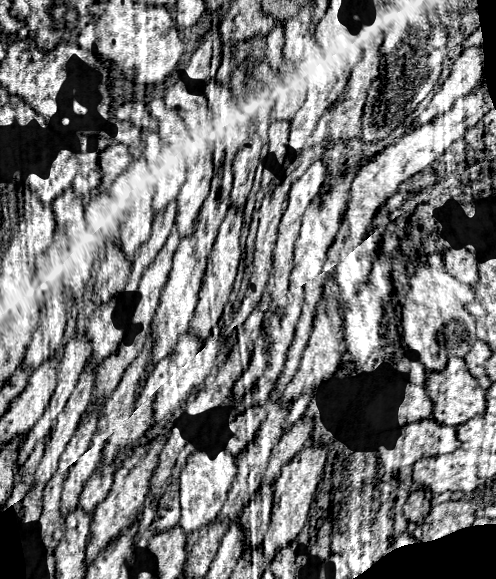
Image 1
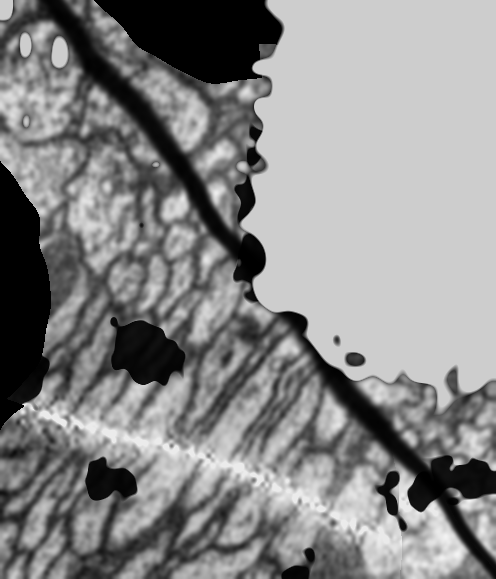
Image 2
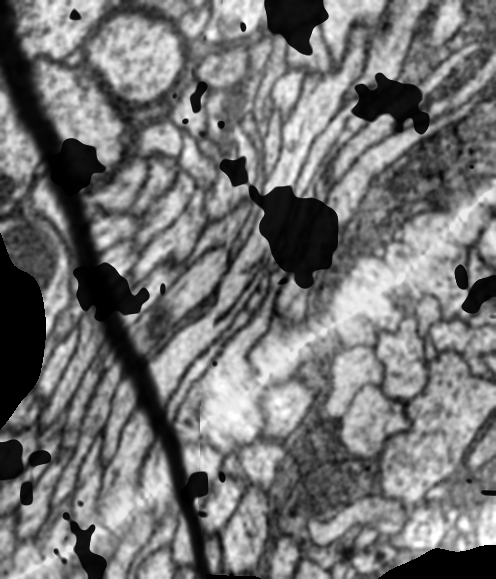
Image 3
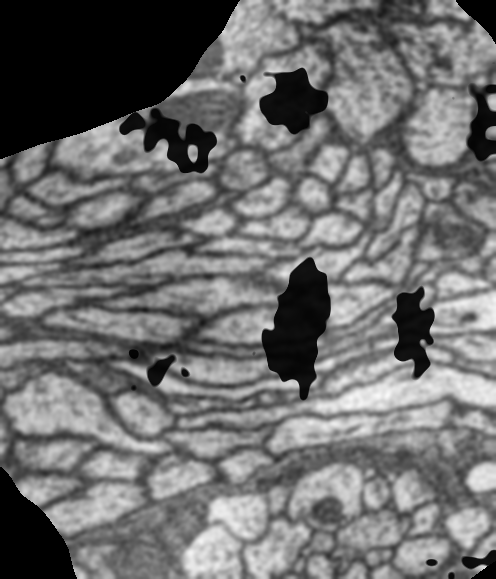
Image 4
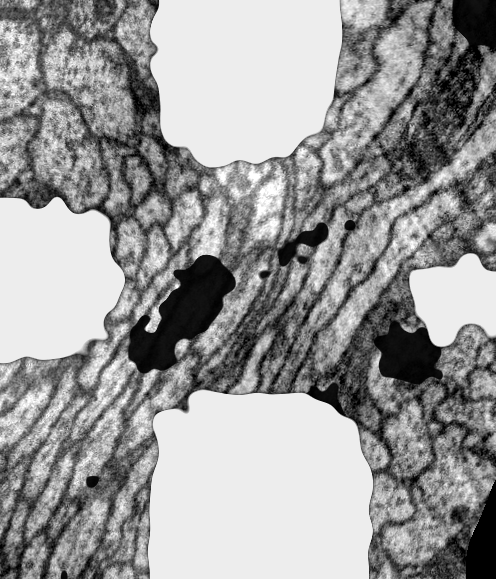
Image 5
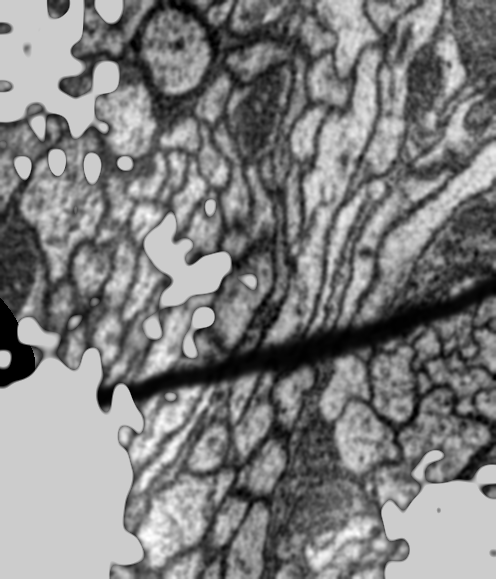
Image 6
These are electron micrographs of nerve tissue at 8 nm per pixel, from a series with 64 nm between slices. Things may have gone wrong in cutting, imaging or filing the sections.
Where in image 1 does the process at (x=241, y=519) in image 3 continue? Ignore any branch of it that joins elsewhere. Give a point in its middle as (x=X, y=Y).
(x=296, y=485)

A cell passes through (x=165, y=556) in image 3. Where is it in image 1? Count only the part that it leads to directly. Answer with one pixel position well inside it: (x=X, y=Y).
(x=168, y=549)

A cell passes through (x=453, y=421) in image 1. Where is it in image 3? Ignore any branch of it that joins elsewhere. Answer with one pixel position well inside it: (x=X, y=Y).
(x=404, y=354)

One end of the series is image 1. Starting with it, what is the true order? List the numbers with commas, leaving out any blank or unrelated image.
1, 5, 4, 2, 6, 3

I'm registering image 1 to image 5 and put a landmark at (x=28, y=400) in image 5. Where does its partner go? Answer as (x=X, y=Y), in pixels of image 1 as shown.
(x=25, y=405)

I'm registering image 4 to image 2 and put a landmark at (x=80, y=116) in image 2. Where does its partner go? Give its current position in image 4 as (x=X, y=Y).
(x=321, y=26)

